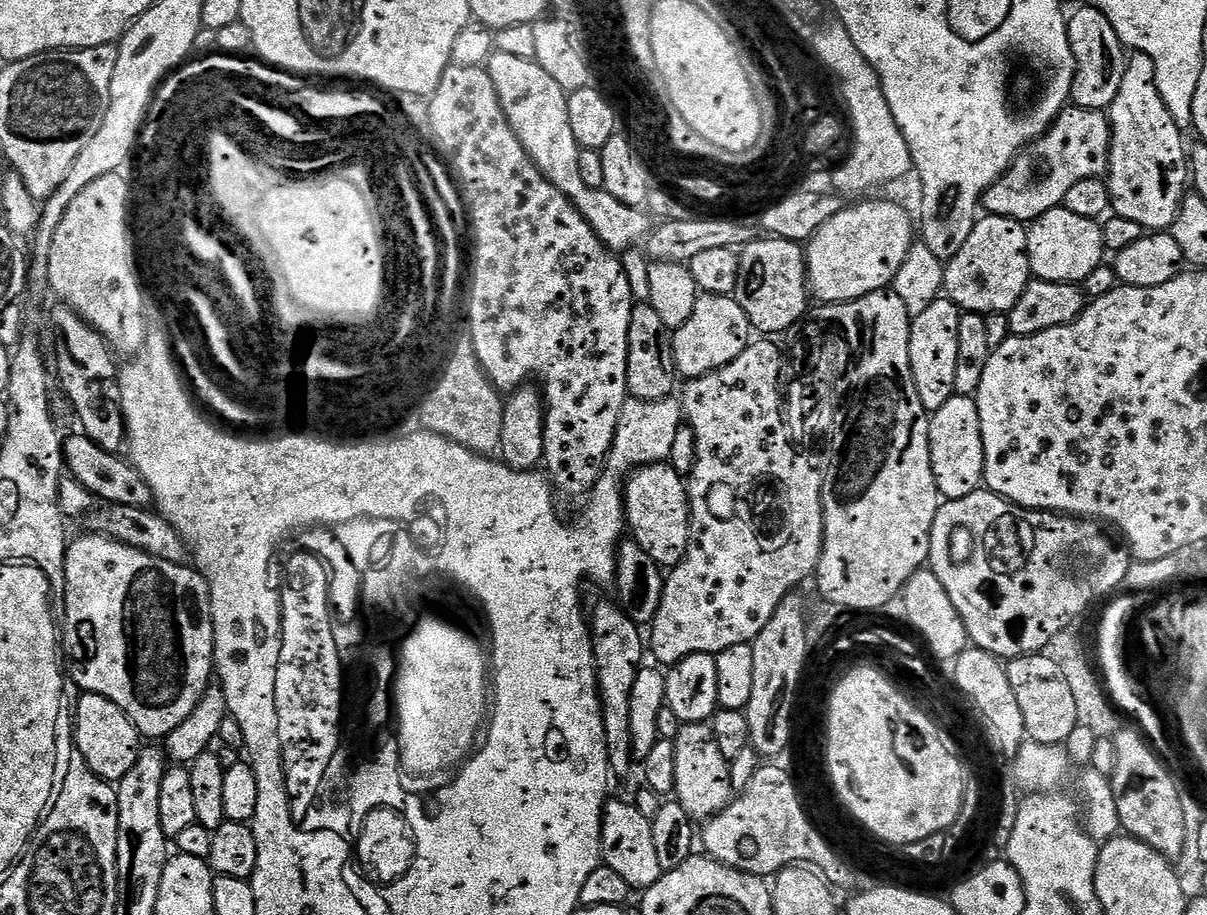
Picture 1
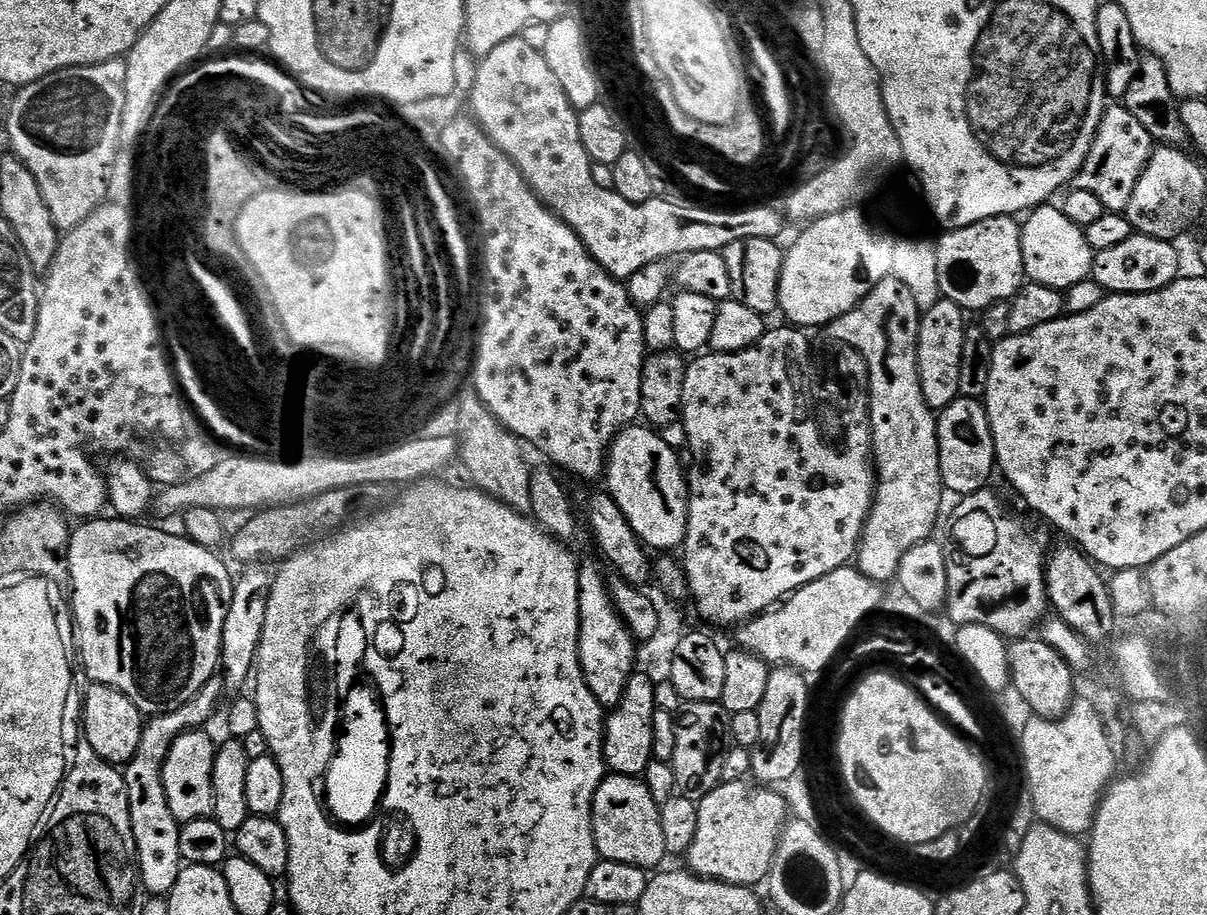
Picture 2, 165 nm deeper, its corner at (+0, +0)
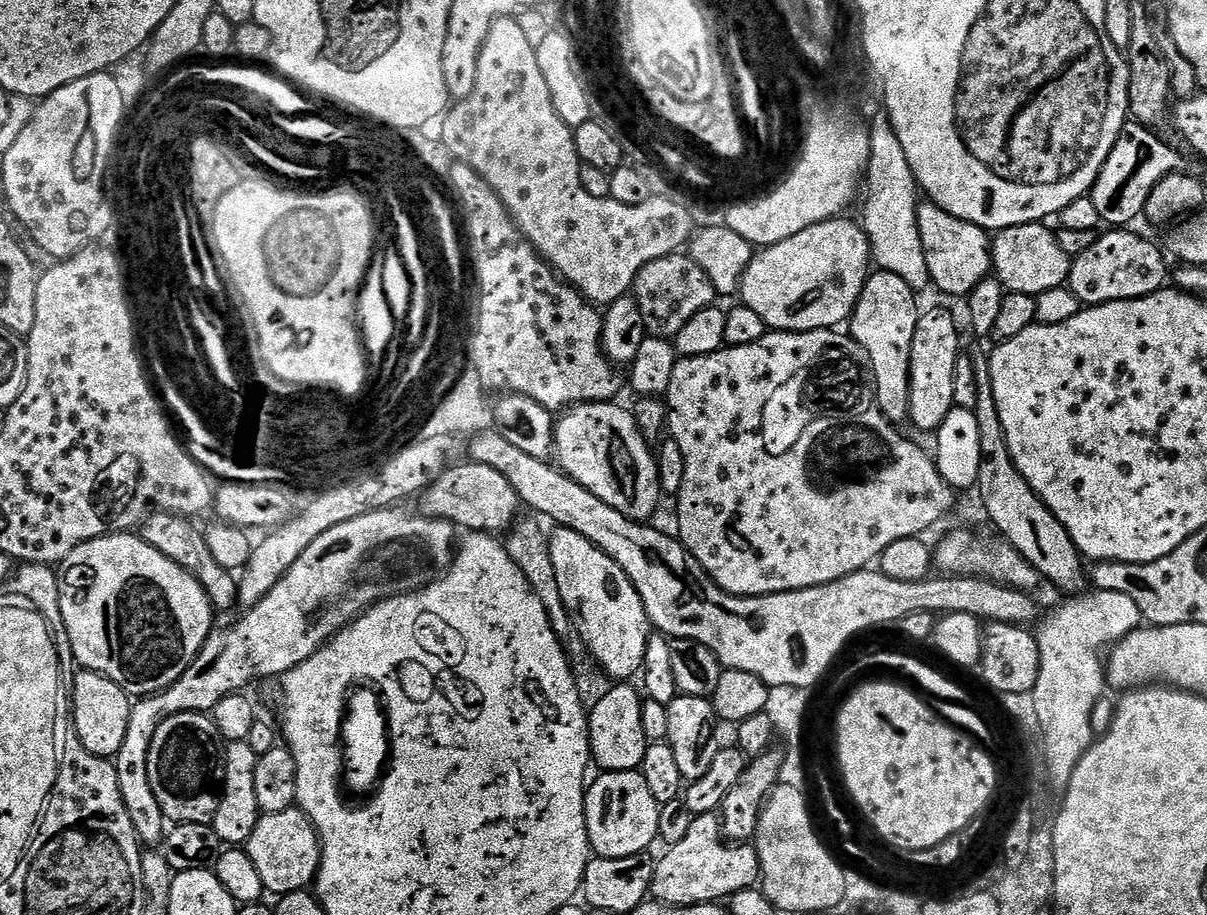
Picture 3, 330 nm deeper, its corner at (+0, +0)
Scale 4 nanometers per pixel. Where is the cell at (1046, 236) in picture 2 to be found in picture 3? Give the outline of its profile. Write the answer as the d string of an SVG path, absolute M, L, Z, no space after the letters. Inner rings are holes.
M1043 223L1023 224L1013 228L1001 228L992 240L992 267L995 279L1008 292L1021 292L1027 296L1039 296L1046 290L1054 290L1068 283L1070 258L1058 246L1056 232L1044 228Z

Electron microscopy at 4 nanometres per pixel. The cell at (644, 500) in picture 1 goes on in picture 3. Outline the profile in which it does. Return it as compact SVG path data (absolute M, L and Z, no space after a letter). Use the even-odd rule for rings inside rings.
M585 402L567 409L555 421L554 460L560 471L586 486L586 490L606 502L606 506L614 506L614 510L631 520L648 522L662 499L656 456L643 440L633 413L618 405Z

